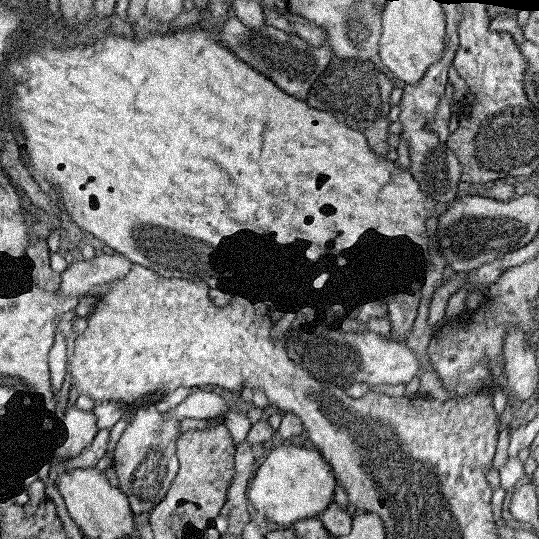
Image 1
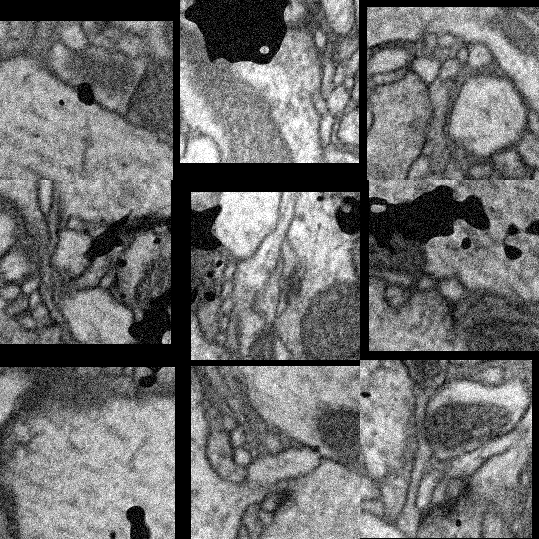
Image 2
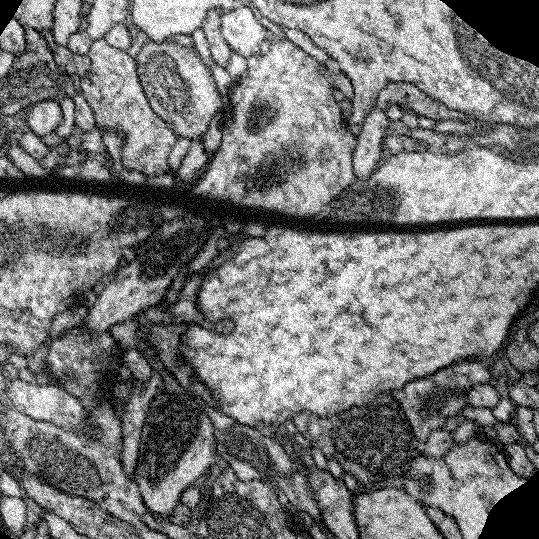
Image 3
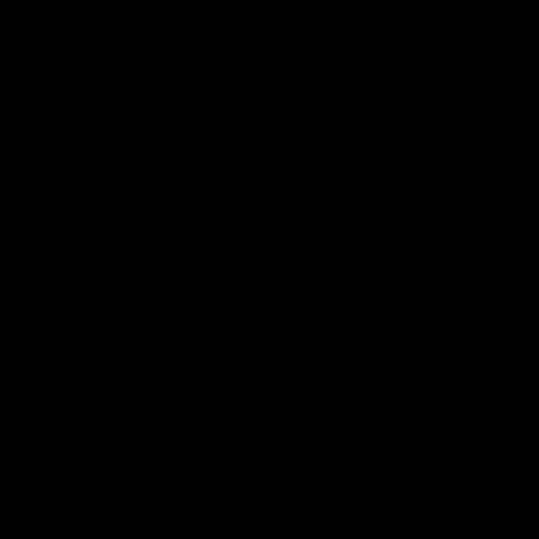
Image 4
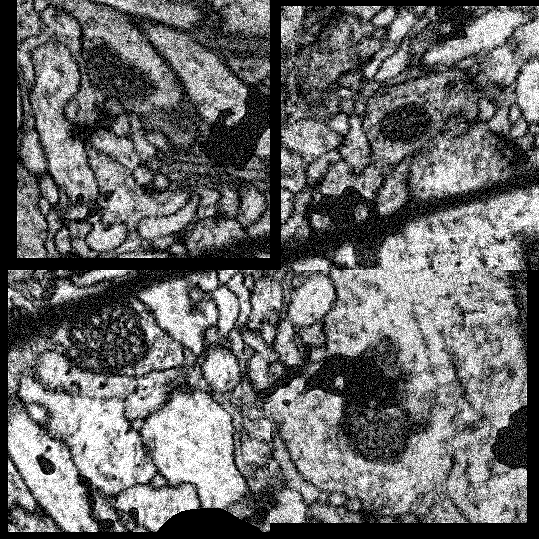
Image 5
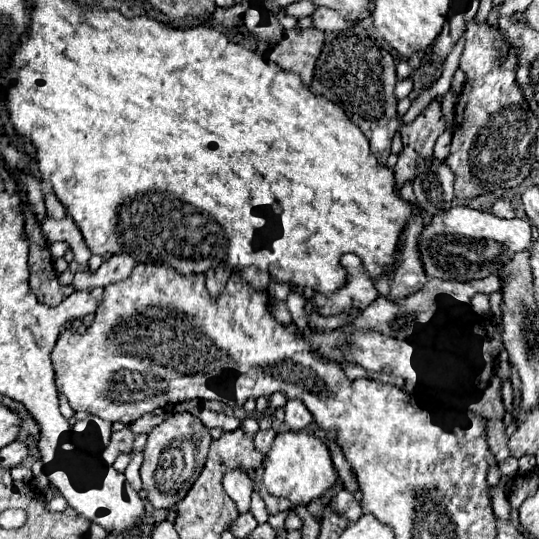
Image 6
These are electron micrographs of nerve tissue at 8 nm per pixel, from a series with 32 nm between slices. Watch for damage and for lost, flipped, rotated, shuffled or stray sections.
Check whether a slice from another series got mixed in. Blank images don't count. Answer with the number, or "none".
5

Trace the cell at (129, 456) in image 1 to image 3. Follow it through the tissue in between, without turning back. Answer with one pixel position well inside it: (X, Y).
(181, 92)

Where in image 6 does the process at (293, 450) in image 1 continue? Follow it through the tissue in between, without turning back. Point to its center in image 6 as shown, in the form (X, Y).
(297, 465)

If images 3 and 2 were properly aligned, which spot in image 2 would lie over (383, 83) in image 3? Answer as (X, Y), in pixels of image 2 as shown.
(224, 482)

